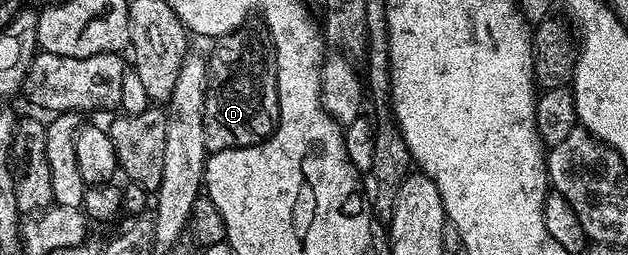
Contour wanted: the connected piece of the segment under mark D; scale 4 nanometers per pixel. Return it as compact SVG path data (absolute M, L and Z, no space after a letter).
M243 25L230 32L229 35L221 36L214 47L214 52L208 55L208 70L206 72L206 100L204 101L204 145L207 152L223 151L224 149L236 149L237 147L251 147L254 143L260 143L273 133L278 122L278 66L274 64L274 49L269 35L261 26L250 27Z

